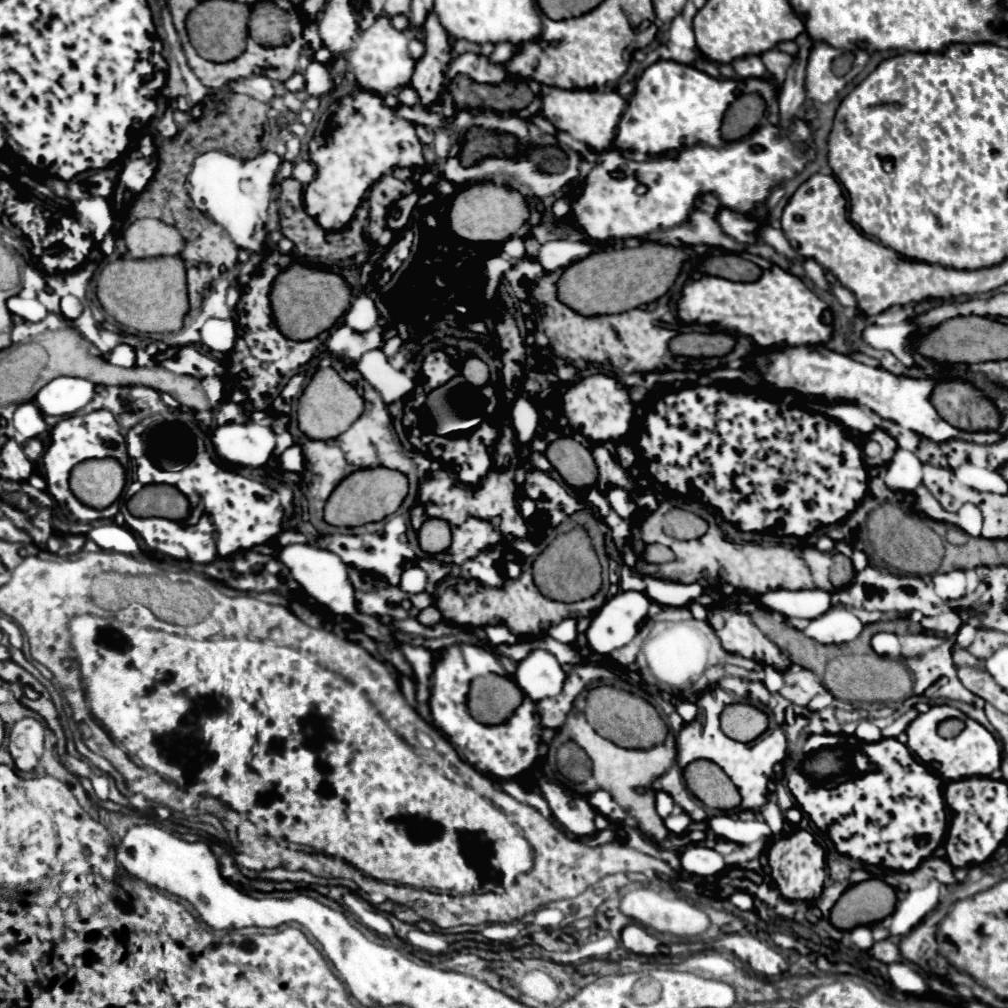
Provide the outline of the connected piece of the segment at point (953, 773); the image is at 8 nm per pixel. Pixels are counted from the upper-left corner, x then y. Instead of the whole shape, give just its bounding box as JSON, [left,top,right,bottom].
[905,706,1001,780]

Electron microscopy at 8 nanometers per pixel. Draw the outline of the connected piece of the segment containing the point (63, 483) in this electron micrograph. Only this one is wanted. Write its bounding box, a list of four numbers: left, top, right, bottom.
[43,410,125,522]

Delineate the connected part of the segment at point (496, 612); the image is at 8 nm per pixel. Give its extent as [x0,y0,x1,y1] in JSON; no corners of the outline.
[435,572,605,638]

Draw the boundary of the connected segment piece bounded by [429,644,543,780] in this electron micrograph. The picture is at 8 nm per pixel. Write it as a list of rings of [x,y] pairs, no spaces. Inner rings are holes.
[[[457,644],[457,646],[445,648],[441,658],[435,662],[433,688],[429,698],[431,716],[435,726],[447,736],[447,740],[453,744],[457,754],[467,764],[471,764],[475,770],[483,772],[485,776],[511,780],[519,776],[521,772],[533,768],[537,762],[537,750],[539,750],[539,740],[543,730],[541,714],[537,710],[537,704],[527,700],[515,710],[515,714],[505,724],[499,724],[499,726],[479,724],[467,708],[467,692],[475,676],[483,676],[489,672],[505,674],[503,666],[491,652],[479,646],[469,646],[469,644]]]

